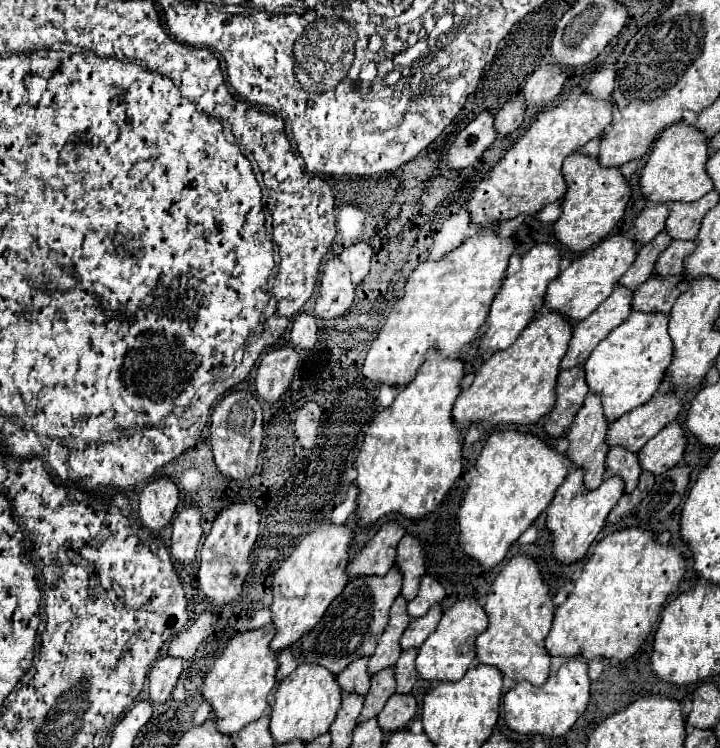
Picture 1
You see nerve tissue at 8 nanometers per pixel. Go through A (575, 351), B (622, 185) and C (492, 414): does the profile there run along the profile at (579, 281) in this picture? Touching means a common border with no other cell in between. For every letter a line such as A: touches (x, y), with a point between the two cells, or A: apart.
A: touches (599, 305)
B: touches (597, 243)
C: touches (560, 313)

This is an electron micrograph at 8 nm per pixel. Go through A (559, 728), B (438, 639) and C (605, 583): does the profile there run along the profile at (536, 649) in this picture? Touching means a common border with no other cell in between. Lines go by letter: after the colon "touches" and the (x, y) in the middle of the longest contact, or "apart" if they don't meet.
A: touches (532, 683)
B: touches (481, 633)
C: touches (548, 634)

